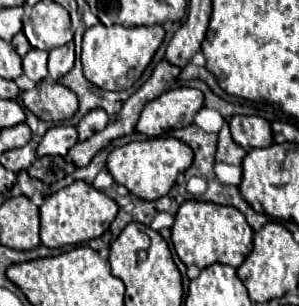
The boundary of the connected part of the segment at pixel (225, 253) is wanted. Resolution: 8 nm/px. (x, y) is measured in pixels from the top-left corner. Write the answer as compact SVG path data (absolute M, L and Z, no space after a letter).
M189 199L181 203L171 231L173 231L171 241L177 257L185 265L197 265L199 269L213 263L239 267L253 249L253 229L245 221L243 213L239 213L239 209L231 205L217 205L209 201Z

